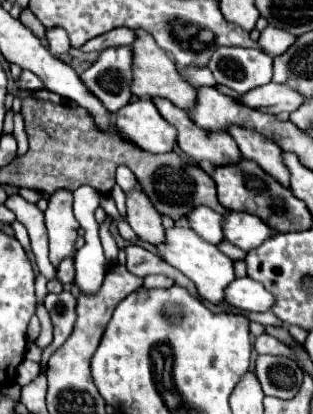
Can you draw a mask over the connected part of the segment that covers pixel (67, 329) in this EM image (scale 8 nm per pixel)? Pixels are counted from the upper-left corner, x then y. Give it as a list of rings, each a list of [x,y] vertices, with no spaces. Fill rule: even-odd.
[[[61,292],[61,294],[47,294],[45,298],[45,308],[51,316],[53,322],[53,342],[43,350],[41,363],[47,363],[51,355],[67,340],[67,336],[73,330],[73,324],[77,320],[75,314],[75,304],[77,300],[73,298],[71,292]]]

